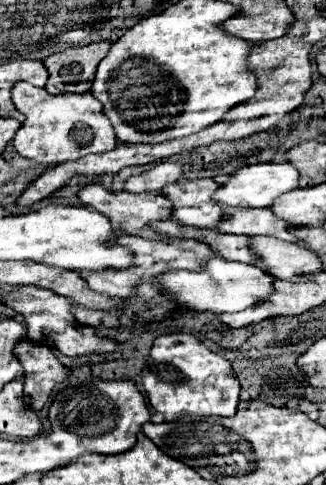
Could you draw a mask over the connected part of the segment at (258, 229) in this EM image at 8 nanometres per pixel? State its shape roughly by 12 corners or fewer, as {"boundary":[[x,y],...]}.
{"boundary":[[225,208],[223,234],[291,240],[271,208]]}

